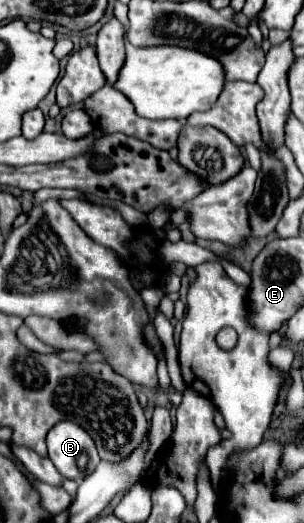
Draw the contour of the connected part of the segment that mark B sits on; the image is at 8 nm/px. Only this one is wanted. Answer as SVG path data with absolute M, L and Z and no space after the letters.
M66 419L66 421L56 423L50 429L46 441L48 441L48 457L50 457L50 461L56 465L60 475L66 477L66 479L72 479L72 481L80 483L86 475L94 473L94 467L98 467L98 463L100 463L100 457L98 457L98 451L96 451L96 445L94 445L92 437L80 425L76 425L74 421Z

